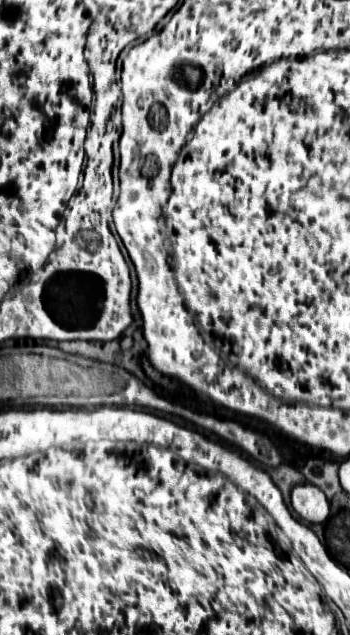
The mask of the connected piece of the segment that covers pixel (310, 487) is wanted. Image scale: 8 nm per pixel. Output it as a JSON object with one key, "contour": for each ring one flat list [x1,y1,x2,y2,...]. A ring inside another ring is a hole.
{"contour":[[296,484,290,492,290,504,294,512,308,524,322,524,330,514,328,498,314,484]]}

